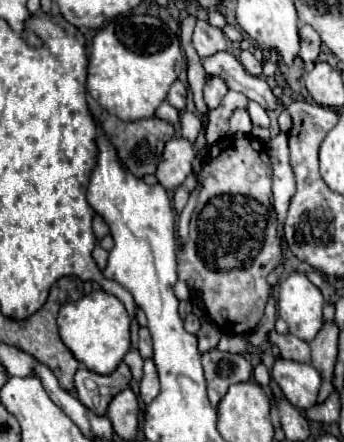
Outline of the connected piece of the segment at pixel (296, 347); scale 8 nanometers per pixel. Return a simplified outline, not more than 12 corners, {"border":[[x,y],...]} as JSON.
{"border":[[269,332],[267,342],[275,344],[281,358],[293,360],[295,352],[307,352],[307,342],[293,334]]}

